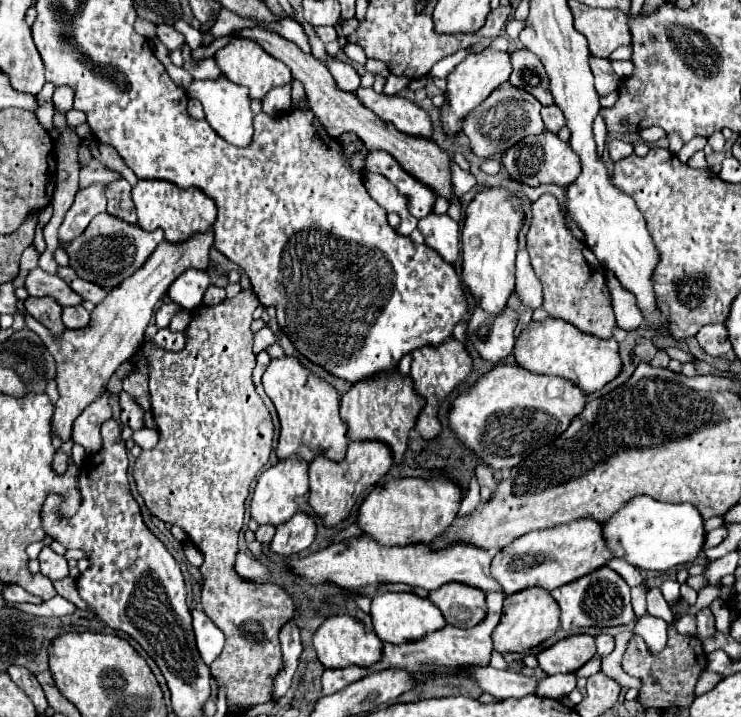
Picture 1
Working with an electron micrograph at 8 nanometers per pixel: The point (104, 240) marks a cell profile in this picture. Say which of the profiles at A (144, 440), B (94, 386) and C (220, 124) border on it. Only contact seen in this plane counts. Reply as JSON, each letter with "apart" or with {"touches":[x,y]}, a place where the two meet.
{"A":"apart","B":{"touches":[137,268]},"C":"apart"}

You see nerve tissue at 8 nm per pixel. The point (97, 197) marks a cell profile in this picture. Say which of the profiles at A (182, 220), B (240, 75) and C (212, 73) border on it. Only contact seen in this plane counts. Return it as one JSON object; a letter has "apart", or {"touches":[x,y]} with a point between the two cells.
{"A":"apart","B":"apart","C":"apart"}

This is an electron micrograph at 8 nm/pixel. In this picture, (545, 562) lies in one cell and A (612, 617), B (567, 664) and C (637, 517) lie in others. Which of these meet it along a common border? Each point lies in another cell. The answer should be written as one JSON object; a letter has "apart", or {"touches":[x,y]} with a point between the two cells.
{"A":{"touches":[579,577]},"B":"apart","C":{"touches":[606,542]}}

